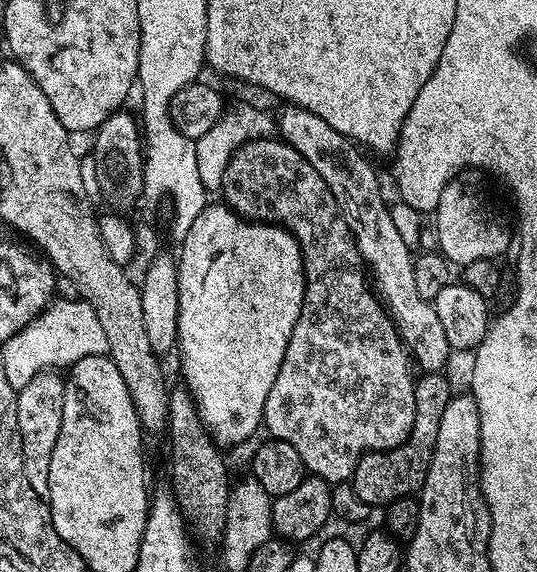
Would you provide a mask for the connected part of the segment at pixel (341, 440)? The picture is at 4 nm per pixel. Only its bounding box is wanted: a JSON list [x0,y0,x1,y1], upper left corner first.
[220,137,415,485]

